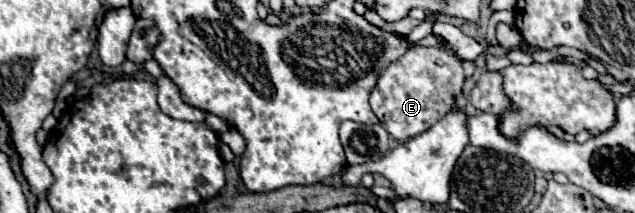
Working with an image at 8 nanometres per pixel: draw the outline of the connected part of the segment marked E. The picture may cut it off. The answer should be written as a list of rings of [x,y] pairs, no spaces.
[[[415,47],[381,73],[371,93],[371,109],[389,135],[397,141],[407,141],[409,137],[425,133],[449,113],[449,107],[461,97],[463,83],[463,67],[453,55],[435,47]]]

